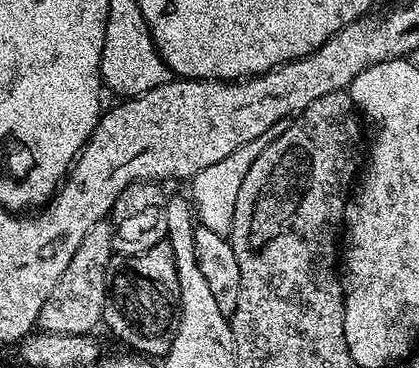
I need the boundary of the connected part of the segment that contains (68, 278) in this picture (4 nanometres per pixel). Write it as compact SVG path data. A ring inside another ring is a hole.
M100 220L99 223L96 223L95 226L91 228L87 232L87 235L81 243L79 244L79 247L77 250L75 250L75 255L73 258L71 258L70 265L67 266L67 269L63 270L63 275L61 278L59 278L59 281L55 284L55 287L53 290L51 290L51 293L48 294L47 299L45 302L43 302L43 307L40 311L40 318L38 320L38 327L44 331L44 332L51 332L51 333L63 333L67 334L68 336L84 336L84 335L90 335L95 329L93 329L97 324L98 326L102 323L102 320L104 319L104 312L105 312L105 304L106 304L106 270L107 266L110 264L110 258L114 255L113 250L113 229L112 225L106 220Z

